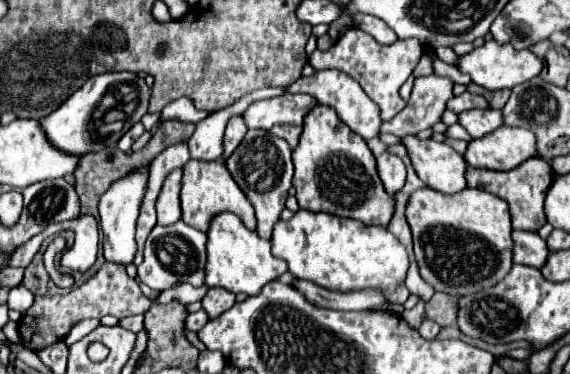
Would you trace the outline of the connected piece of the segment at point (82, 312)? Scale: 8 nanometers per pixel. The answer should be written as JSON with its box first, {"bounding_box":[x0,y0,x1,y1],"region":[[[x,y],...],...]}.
{"bounding_box":[22,261,152,349],"region":[[[108,261],[76,291],[70,291],[66,295],[54,295],[54,297],[36,297],[34,305],[22,313],[22,341],[26,347],[42,349],[44,345],[52,345],[68,335],[68,331],[86,317],[104,317],[114,315],[118,319],[146,313],[150,309],[152,301],[144,297],[140,291],[136,279],[130,279],[126,275],[126,269],[118,269],[118,265],[110,265]]]}

